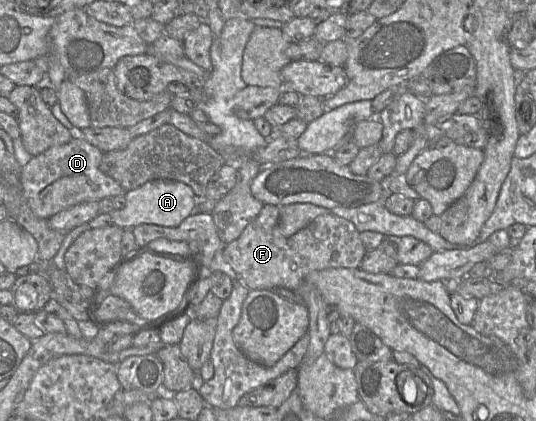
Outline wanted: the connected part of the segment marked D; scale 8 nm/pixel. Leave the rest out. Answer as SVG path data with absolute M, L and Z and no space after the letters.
M72 138L68 143L53 146L32 156L22 168L20 182L27 204L39 218L48 220L58 212L84 202L99 202L126 192L113 178L99 169L103 152L82 138Z

